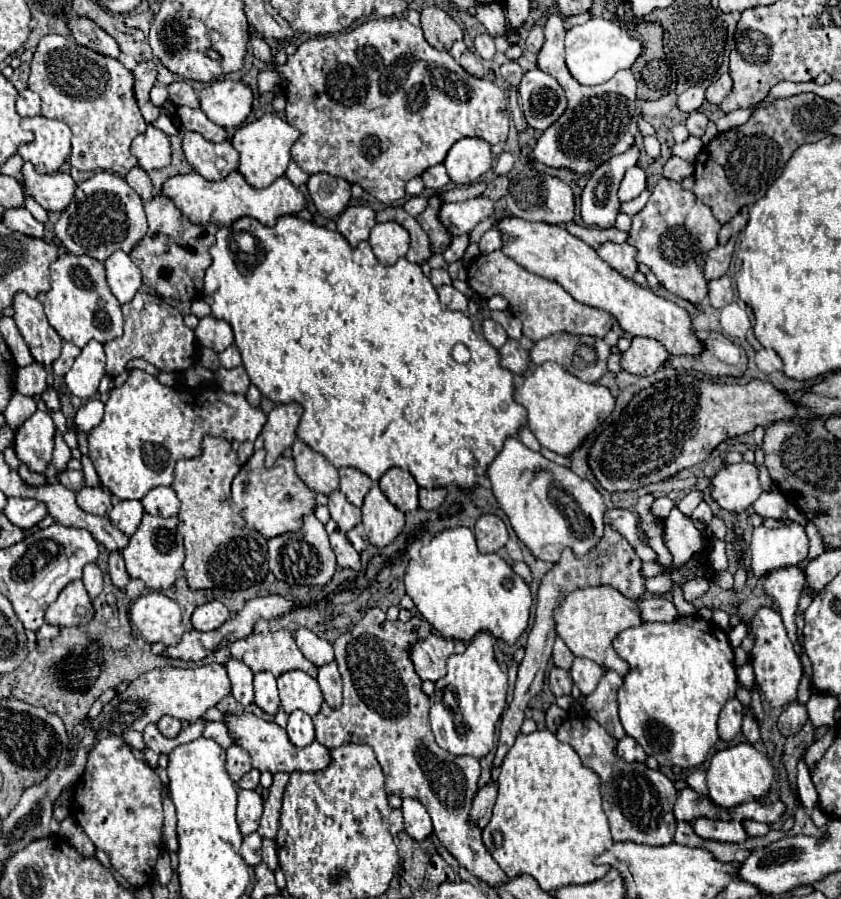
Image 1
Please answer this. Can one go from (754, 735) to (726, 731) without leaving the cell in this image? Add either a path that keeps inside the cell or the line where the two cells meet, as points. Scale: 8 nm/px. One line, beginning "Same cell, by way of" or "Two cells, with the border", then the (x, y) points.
Two cells, with the border (740, 733), (742, 719), (745, 717), (745, 714), (747, 712)

